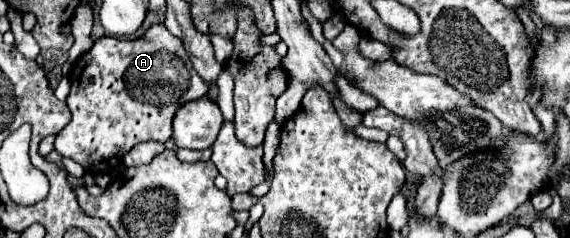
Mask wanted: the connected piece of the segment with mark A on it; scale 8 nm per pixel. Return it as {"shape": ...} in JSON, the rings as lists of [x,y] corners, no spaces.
{"shape":[[[154,24],[142,38],[118,40],[112,36],[98,38],[94,46],[72,64],[68,74],[72,90],[68,94],[68,106],[72,122],[56,136],[54,148],[58,154],[68,156],[82,164],[88,174],[104,174],[120,166],[126,152],[140,142],[166,142],[172,136],[172,118],[186,102],[202,98],[208,88],[192,68],[192,62],[182,46],[182,40],[172,36],[164,24]]]}

